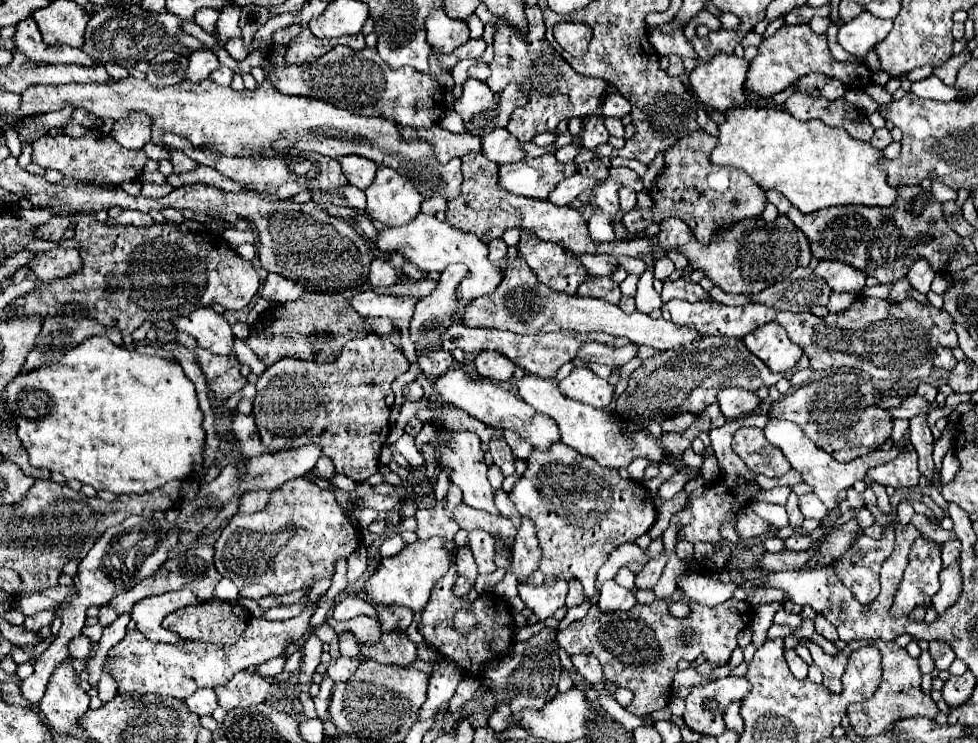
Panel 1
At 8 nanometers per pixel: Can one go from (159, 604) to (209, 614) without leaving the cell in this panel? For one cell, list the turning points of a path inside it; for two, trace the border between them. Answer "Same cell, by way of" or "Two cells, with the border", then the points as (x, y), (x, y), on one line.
Two cells, with the border (179, 640), (176, 633), (164, 629), (162, 624), (164, 617), (172, 611), (177, 611), (179, 608), (195, 606), (201, 602)

